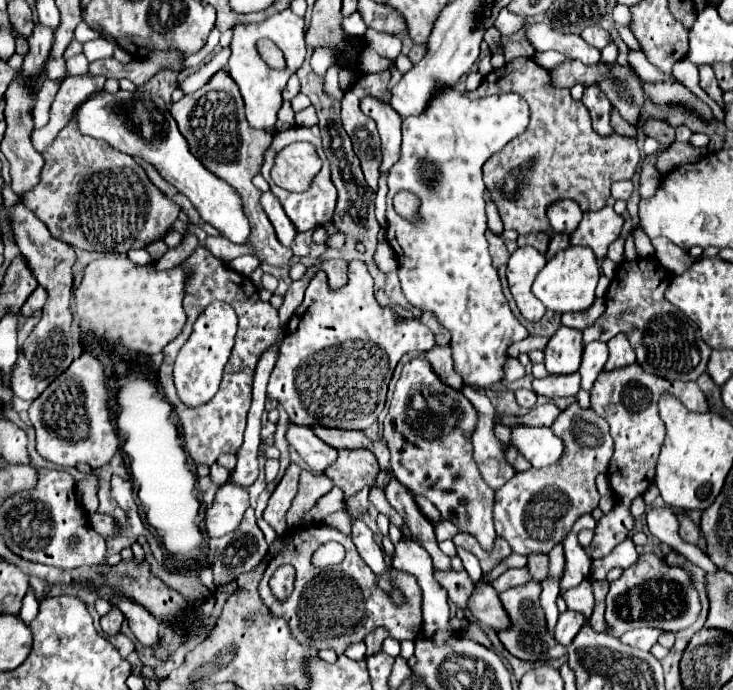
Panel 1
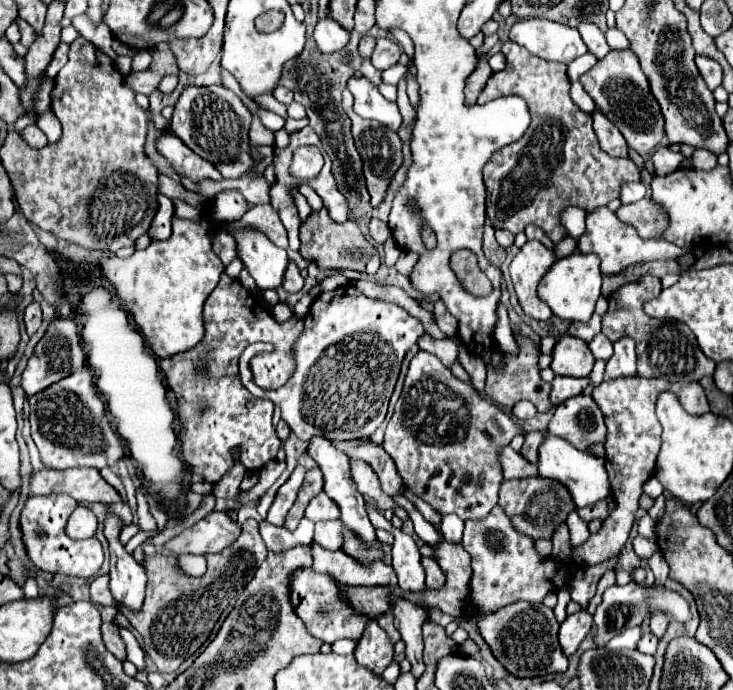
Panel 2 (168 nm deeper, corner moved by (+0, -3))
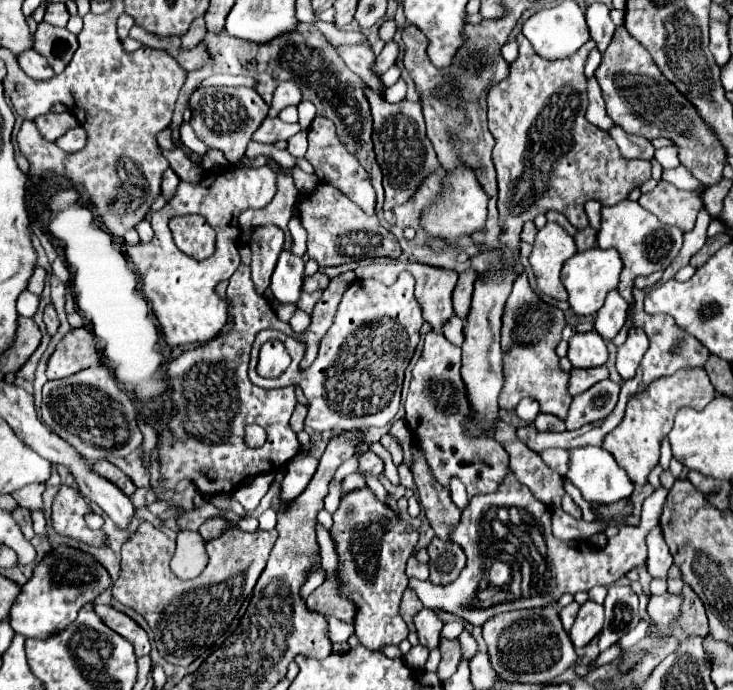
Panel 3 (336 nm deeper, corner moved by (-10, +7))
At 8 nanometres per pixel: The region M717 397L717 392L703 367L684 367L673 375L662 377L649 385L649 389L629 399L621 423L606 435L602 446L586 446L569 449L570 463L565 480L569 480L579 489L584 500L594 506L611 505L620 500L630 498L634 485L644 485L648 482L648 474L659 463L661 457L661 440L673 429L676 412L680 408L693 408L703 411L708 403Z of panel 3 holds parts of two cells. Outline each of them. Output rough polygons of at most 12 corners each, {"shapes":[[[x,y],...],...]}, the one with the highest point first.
{"shapes":[[[703,367],[678,369],[629,399],[601,447],[635,485],[659,463],[680,408],[717,392]],[[601,446],[569,449],[565,480],[588,503],[630,498],[635,483]]]}

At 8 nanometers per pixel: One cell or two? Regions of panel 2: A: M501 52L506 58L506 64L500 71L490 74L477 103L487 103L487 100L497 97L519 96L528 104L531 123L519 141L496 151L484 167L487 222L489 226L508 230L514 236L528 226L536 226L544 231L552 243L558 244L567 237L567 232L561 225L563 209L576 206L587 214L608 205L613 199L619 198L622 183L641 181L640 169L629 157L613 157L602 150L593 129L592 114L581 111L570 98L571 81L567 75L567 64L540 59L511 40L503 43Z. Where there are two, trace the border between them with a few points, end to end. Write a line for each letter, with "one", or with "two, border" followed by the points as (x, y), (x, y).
A: one

